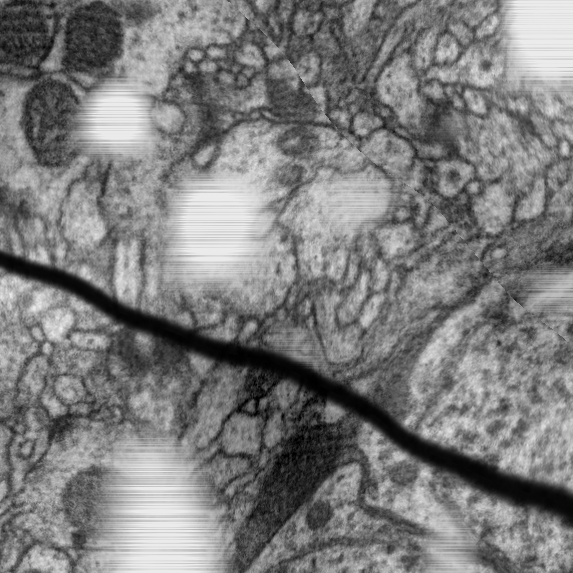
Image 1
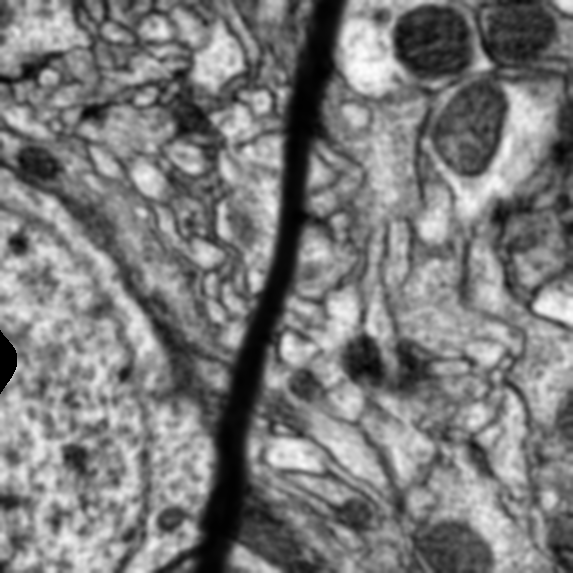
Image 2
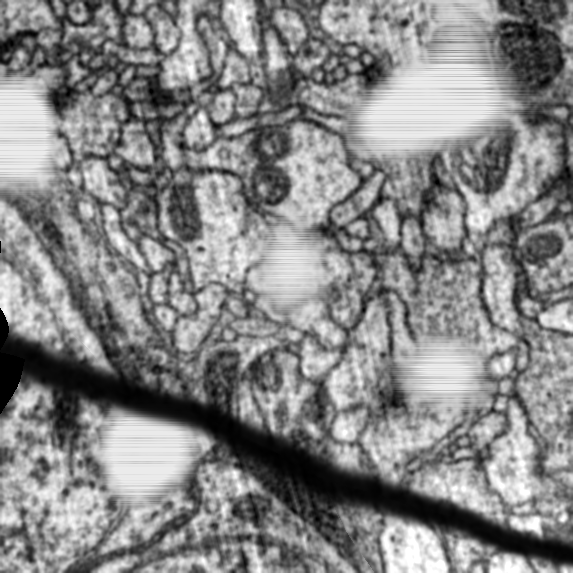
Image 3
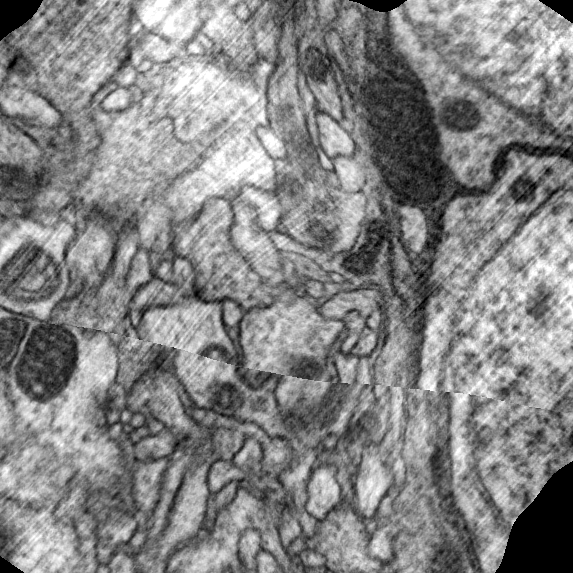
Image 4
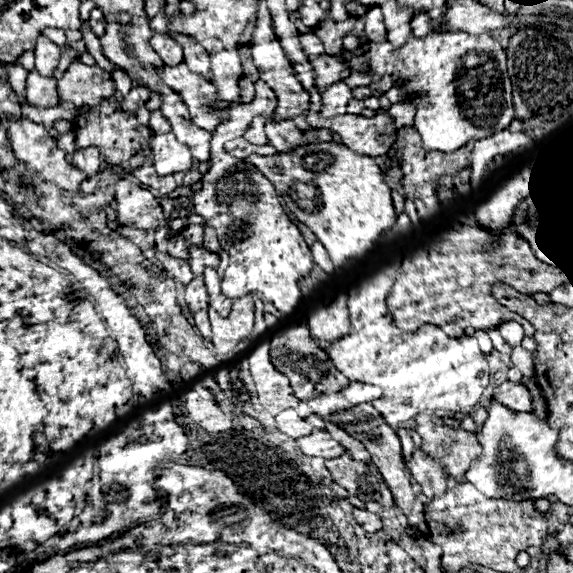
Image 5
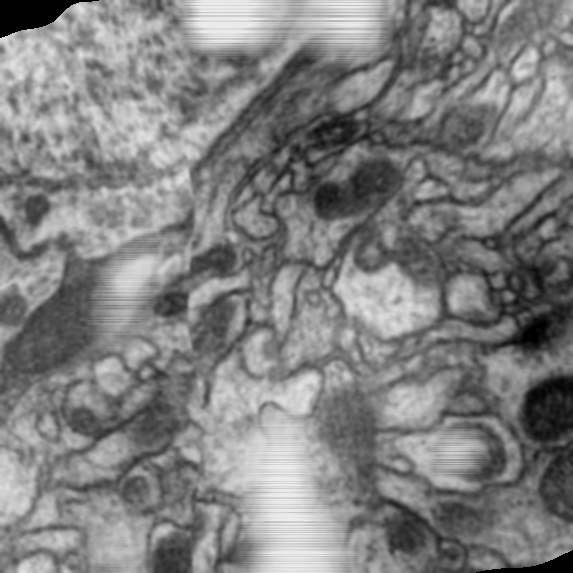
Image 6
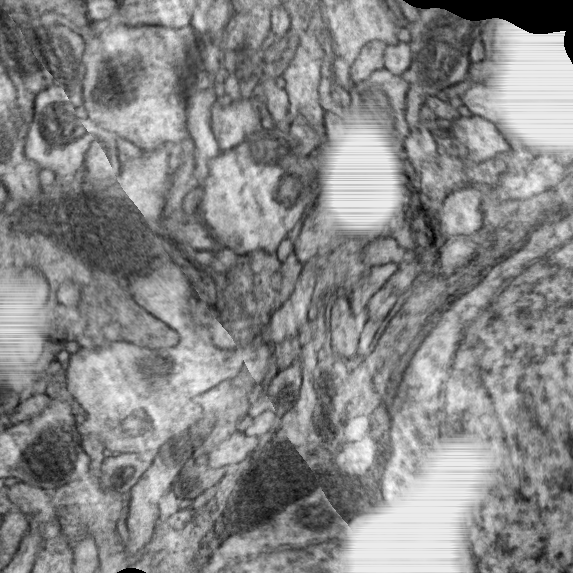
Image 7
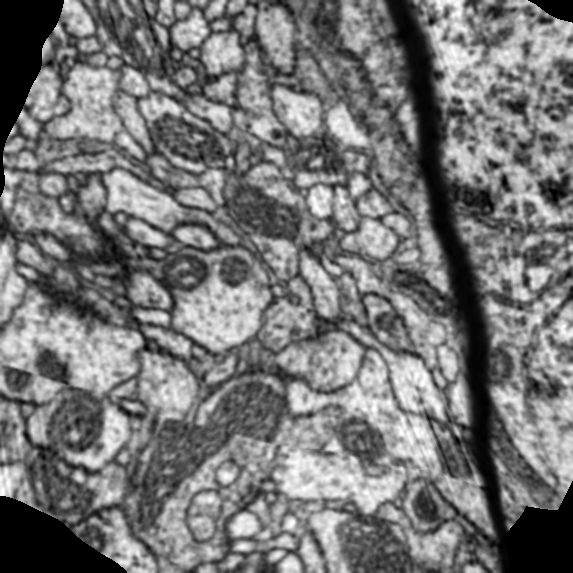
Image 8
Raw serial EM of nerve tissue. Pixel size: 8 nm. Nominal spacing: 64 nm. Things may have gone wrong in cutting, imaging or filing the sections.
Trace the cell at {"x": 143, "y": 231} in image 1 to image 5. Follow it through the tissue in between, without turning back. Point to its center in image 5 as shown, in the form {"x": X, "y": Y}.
{"x": 420, "y": 172}

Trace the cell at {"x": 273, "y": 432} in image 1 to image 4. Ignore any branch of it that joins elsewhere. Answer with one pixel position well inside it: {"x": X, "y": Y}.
{"x": 350, "y": 177}

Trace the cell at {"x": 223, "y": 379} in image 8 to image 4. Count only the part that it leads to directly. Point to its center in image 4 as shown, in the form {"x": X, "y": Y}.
{"x": 159, "y": 292}

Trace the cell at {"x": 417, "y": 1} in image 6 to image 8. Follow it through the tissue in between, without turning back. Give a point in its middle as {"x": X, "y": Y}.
{"x": 243, "y": 24}

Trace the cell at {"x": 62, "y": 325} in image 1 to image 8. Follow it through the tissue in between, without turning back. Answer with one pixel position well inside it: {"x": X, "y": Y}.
{"x": 242, "y": 525}

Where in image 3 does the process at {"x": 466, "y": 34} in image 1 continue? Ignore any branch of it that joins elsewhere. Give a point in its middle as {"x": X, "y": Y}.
{"x": 123, "y": 0}

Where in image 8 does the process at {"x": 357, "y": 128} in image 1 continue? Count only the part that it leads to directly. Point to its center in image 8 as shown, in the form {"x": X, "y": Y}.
{"x": 200, "y": 199}

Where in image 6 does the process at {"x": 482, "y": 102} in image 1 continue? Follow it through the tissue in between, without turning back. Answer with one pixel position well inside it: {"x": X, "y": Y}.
{"x": 470, "y": 46}

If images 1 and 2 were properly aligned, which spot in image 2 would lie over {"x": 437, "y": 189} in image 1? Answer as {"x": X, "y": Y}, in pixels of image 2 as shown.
{"x": 201, "y": 173}

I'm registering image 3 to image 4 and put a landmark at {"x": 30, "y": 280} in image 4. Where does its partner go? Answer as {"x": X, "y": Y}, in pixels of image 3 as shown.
{"x": 481, "y": 147}

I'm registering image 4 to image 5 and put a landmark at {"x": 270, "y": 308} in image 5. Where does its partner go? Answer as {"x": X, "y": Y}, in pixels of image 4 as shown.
{"x": 308, "y": 299}

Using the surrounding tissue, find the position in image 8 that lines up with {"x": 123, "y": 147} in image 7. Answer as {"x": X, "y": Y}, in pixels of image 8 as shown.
{"x": 124, "y": 391}

